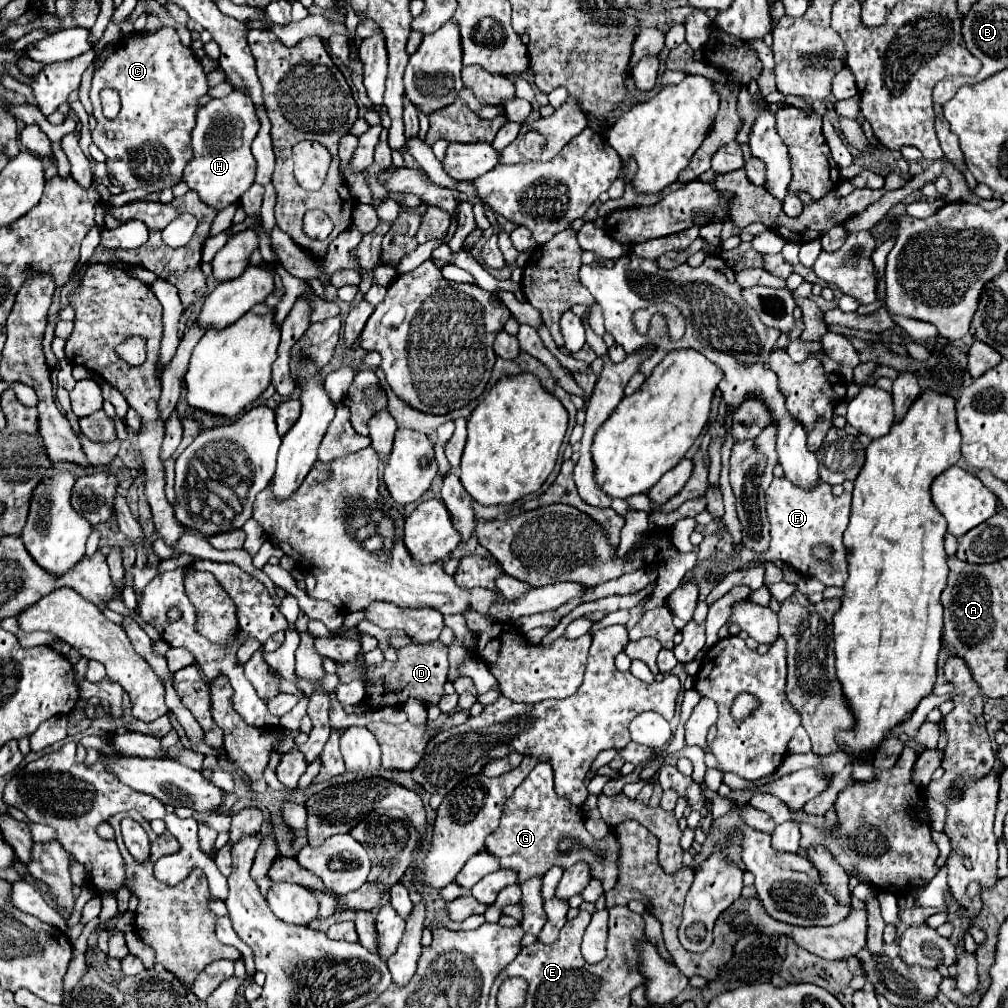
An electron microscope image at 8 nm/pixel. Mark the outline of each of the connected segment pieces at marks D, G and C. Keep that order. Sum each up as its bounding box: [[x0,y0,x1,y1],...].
[[365,641,449,707],[485,763,619,893],[89,27,209,193]]

